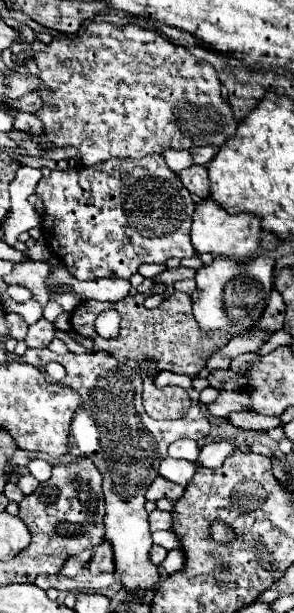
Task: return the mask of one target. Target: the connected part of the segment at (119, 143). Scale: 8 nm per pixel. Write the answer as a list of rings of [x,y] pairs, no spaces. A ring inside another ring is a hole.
[[[94,22],[90,23],[83,34],[79,34],[77,38],[62,37],[55,38],[49,48],[45,52],[26,51],[19,54],[22,59],[32,58],[37,62],[41,74],[39,78],[43,80],[43,84],[47,88],[51,88],[53,96],[41,96],[43,98],[43,108],[35,112],[37,118],[41,118],[41,122],[45,124],[45,134],[47,138],[57,144],[57,146],[73,146],[79,150],[81,162],[85,166],[109,160],[113,156],[117,158],[143,158],[147,154],[153,152],[163,152],[167,148],[175,148],[175,150],[187,150],[191,146],[205,146],[205,144],[213,144],[213,146],[223,146],[223,142],[235,132],[237,128],[237,120],[233,118],[231,106],[227,102],[223,102],[221,98],[221,82],[217,76],[217,70],[211,64],[205,62],[197,62],[197,58],[189,52],[189,48],[185,46],[175,46],[171,44],[167,38],[163,38],[161,34],[153,32],[153,30],[143,30],[135,24],[127,24],[127,26],[117,26],[117,24],[109,24],[109,22]]]

